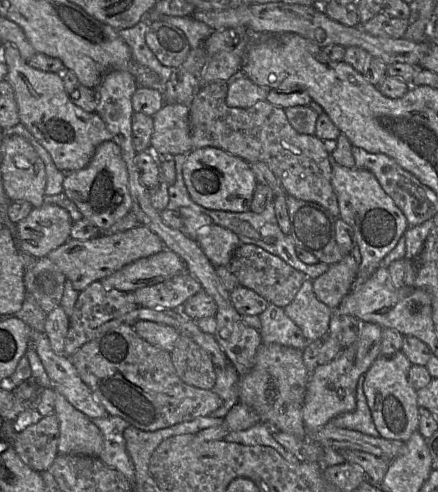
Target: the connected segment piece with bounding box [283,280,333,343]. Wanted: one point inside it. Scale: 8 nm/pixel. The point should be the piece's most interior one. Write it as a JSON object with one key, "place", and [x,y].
{"place":[312,316]}

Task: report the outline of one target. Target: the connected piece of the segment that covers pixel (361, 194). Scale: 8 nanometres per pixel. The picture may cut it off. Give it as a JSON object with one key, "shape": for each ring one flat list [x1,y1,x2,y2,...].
{"shape":[[331,155,329,160,332,166,331,183,339,204,339,217,353,229,354,240,361,254,358,274,366,275,368,271,381,267,379,263,397,245,409,225,404,213,383,190,372,172,340,166]]}

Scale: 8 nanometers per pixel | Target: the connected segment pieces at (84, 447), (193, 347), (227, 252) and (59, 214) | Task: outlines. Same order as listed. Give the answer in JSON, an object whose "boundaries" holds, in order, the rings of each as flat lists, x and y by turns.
{"boundaries":[[[59,392,55,395,54,414,59,421,58,454,99,457,103,450,100,429]],[[180,335,170,356,177,375,184,383,204,390,213,389,217,368,206,351,191,338]],[[215,223,199,229,195,240,215,267,228,265,235,251,243,244,233,231]],[[43,203,40,207,33,208,26,218,15,223,16,247,35,258,45,257,50,251,71,239,70,232,73,222,66,209,58,205]]]}

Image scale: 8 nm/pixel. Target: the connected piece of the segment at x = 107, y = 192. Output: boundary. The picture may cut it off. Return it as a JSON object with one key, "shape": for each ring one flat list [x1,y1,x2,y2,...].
{"shape":[[113,140,99,144,85,168,66,174,63,180,63,193,73,201,83,219,100,230,108,230,126,216,132,211,132,198,127,166,122,158,120,147]]}

